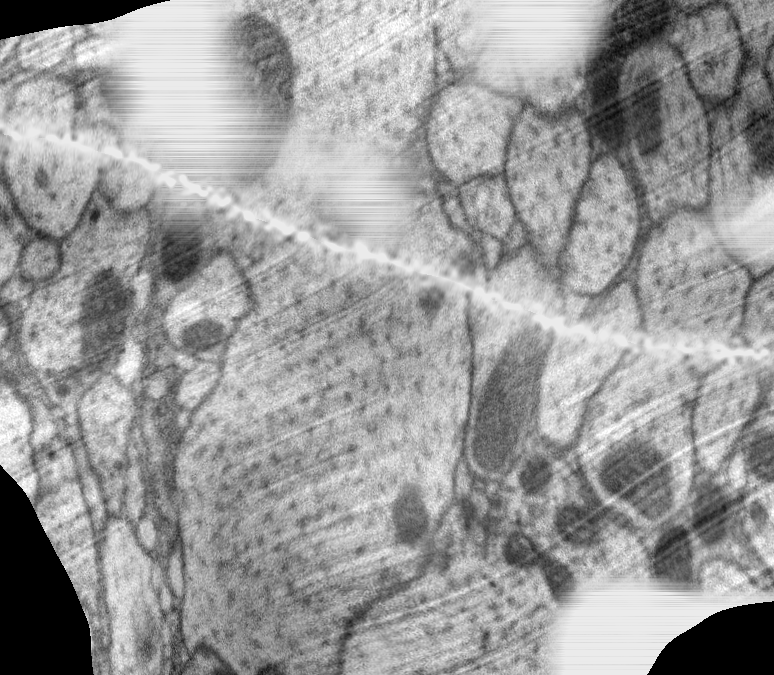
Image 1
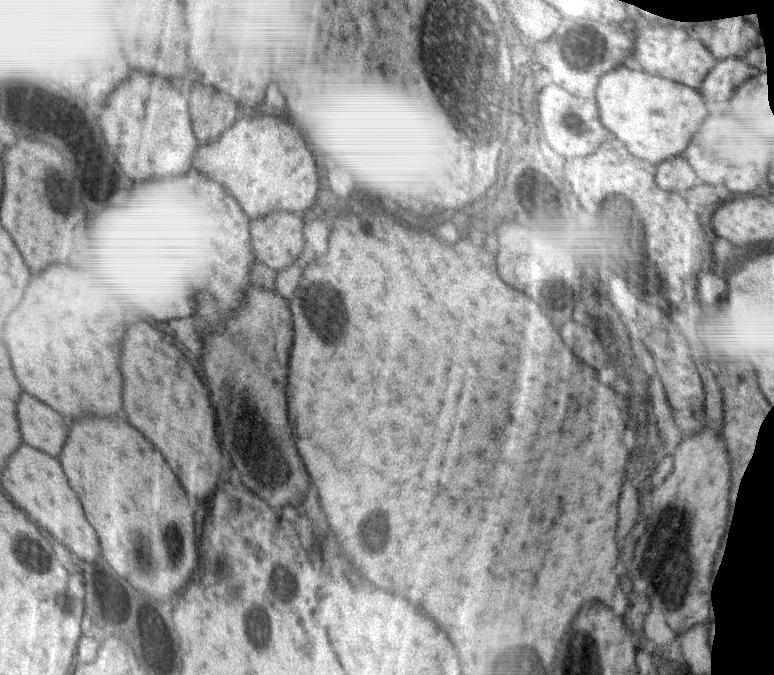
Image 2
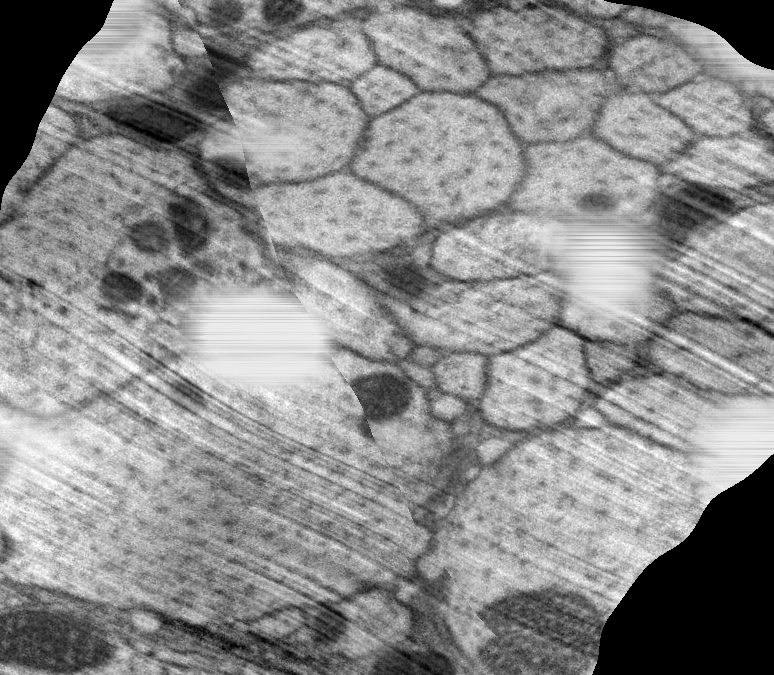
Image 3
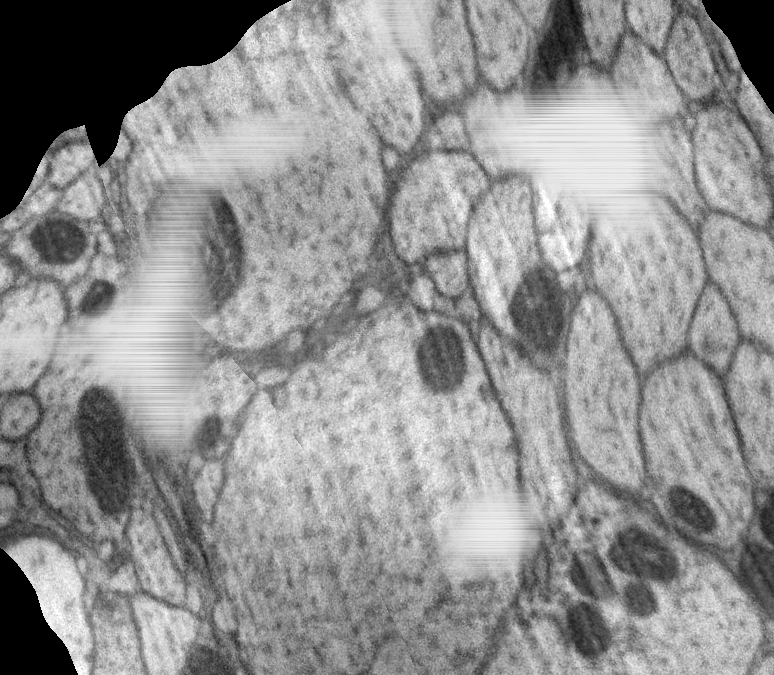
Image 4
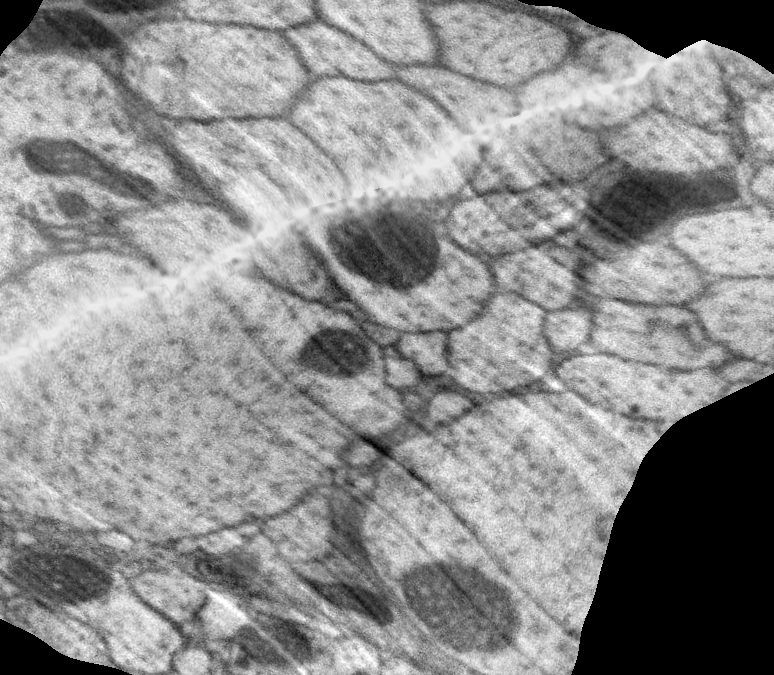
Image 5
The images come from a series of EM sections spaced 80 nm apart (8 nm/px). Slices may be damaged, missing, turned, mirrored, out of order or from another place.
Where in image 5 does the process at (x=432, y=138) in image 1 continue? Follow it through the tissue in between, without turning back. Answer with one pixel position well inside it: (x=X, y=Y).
(x=502, y=350)

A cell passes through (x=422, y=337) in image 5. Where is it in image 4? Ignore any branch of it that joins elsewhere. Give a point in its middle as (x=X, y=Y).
(x=449, y=273)

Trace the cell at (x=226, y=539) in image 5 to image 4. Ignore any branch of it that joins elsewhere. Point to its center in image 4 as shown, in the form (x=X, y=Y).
(x=205, y=484)

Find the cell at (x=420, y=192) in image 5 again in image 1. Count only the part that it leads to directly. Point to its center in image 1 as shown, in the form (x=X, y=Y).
(x=690, y=292)

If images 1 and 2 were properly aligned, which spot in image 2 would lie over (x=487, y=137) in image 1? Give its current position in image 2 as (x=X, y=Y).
(x=251, y=169)

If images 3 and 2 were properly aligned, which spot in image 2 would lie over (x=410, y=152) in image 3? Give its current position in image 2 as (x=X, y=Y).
(x=81, y=378)

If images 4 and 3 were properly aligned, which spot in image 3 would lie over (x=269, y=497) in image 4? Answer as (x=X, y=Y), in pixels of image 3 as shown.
(x=258, y=565)

